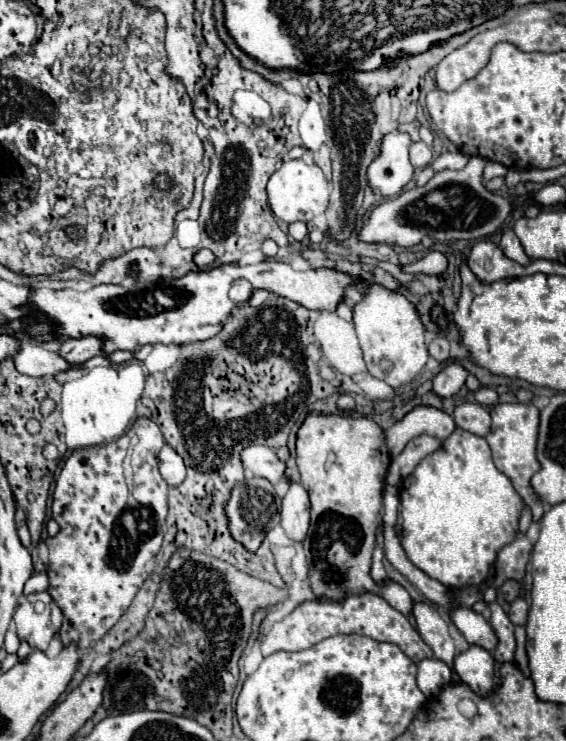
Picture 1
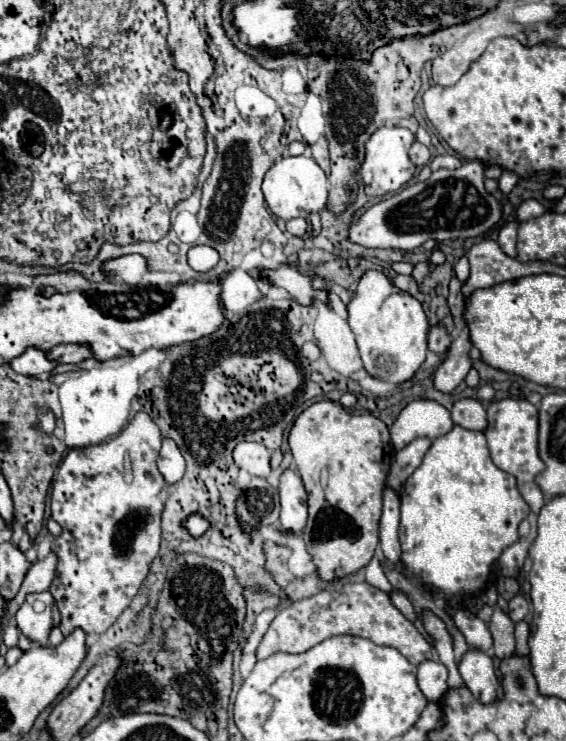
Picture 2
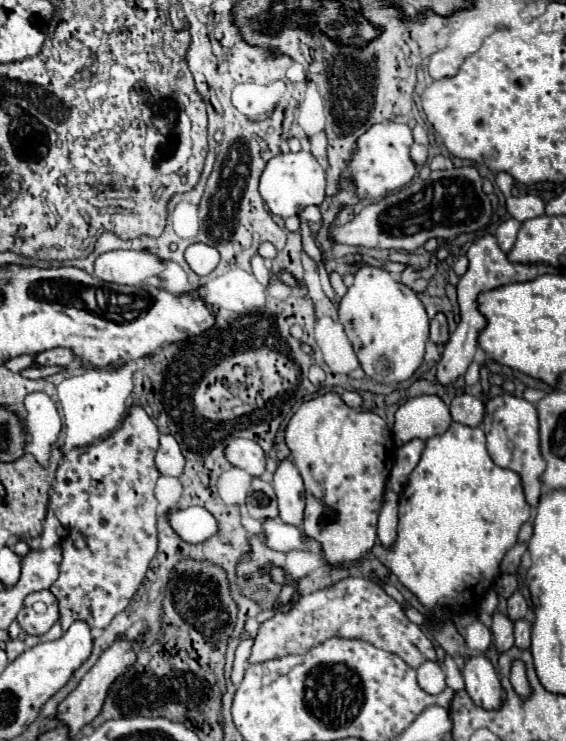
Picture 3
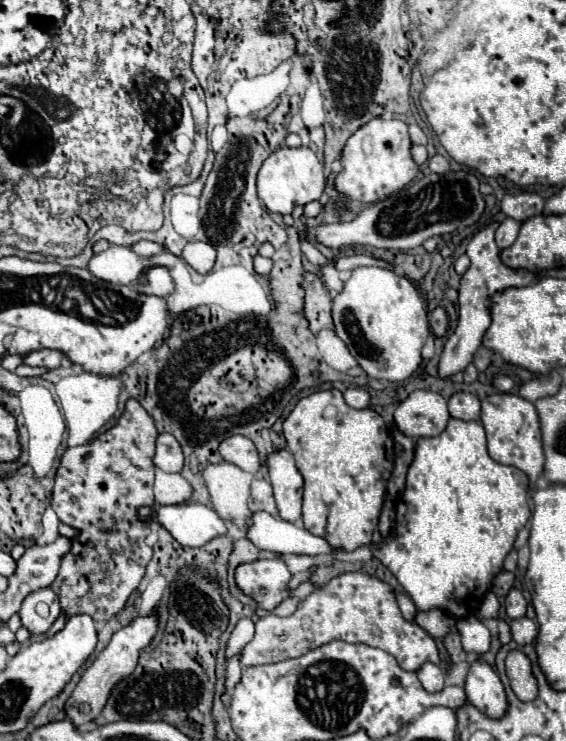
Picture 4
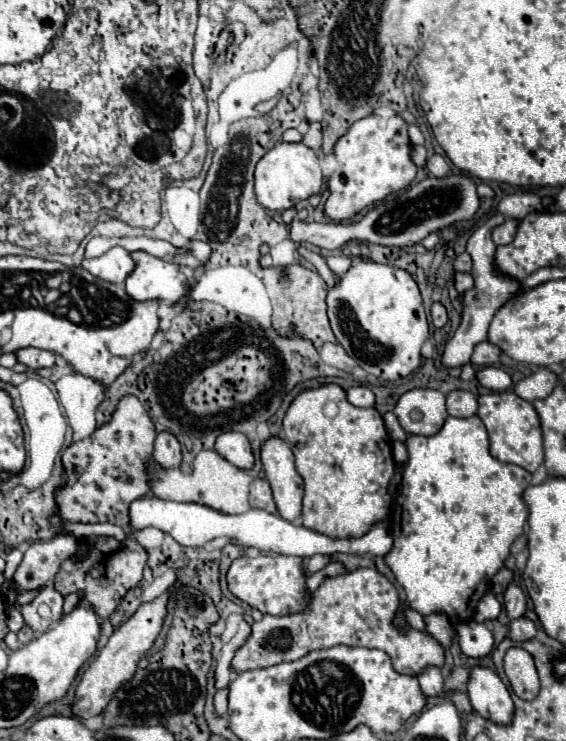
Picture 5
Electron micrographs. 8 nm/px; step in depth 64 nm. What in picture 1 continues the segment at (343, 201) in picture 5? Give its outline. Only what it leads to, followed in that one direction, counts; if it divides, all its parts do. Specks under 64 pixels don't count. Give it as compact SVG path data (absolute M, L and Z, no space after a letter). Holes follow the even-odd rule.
M390 132L382 140L380 156L368 168L368 182L378 198L394 198L412 180L414 166L410 164L410 136Z

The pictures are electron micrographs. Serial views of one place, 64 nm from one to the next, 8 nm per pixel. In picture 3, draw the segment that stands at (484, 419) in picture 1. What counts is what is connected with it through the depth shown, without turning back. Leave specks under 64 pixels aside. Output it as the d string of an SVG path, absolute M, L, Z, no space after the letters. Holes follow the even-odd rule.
M462 394L456 396L450 404L450 410L454 406L454 422L460 422L464 426L480 426L484 420L484 402L470 396L470 394Z

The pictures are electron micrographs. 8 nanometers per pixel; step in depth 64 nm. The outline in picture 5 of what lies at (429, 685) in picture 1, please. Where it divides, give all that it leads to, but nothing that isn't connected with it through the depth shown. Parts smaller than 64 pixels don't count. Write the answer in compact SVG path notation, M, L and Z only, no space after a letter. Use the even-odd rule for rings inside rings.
M436 666L424 668L424 672L418 674L418 682L420 682L420 688L422 688L422 692L426 696L438 696L444 690L444 686L442 686L442 672Z

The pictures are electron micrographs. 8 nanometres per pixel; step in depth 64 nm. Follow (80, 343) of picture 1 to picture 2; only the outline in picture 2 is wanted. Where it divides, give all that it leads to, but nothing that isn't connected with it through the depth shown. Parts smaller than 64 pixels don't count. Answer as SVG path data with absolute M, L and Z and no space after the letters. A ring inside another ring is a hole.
M58 344L48 352L48 358L64 362L64 364L78 364L92 356L88 344Z

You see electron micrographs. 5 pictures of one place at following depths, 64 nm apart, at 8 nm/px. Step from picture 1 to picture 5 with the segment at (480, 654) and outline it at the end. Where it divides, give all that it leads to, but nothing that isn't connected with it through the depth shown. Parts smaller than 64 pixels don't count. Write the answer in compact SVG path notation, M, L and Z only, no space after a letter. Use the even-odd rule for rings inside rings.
M474 666L468 680L468 698L472 708L496 724L508 724L514 714L512 698L500 676L486 668Z

